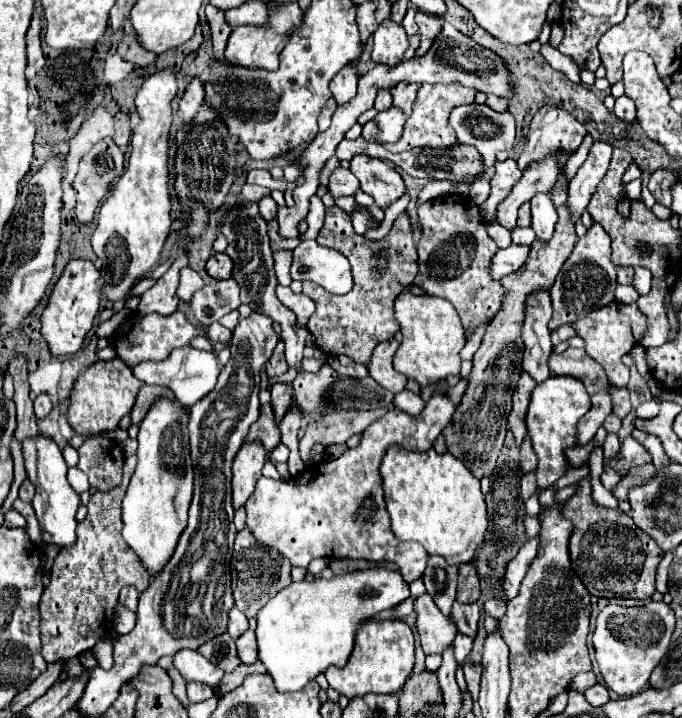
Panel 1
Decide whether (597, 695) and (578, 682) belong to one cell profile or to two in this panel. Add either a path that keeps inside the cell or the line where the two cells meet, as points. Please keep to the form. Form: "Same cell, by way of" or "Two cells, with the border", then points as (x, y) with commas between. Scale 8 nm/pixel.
Two cells, with the border (584, 693), (585, 689), (588, 689), (590, 688), (590, 686), (593, 686), (594, 684), (598, 683)

